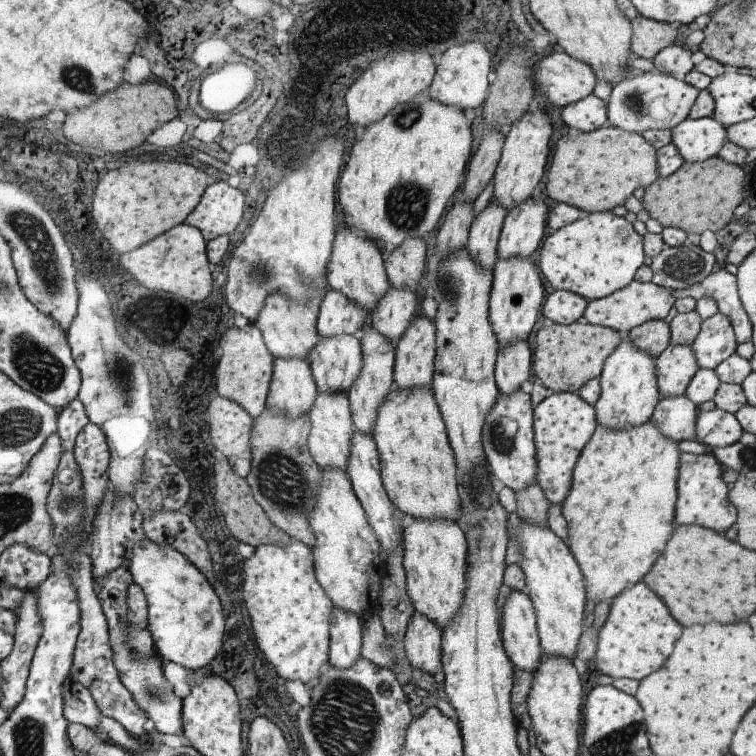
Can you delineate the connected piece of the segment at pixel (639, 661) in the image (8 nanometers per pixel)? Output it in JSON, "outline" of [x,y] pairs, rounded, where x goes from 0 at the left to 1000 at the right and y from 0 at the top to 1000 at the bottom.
{"outline":[[[849,767],[810,792],[804,817],[790,841],[784,872],[788,886],[813,898],[849,901],[884,874],[894,847],[902,839],[902,828],[886,815],[881,799],[868,786]]]}

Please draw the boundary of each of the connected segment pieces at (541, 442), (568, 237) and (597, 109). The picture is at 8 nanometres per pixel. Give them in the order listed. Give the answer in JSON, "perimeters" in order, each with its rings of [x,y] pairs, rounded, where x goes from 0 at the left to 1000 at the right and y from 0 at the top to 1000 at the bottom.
{"perimeters":[[[[739,519],[718,528],[706,541],[710,578],[710,639],[729,667],[743,667],[758,643],[765,604],[790,569],[790,541],[765,520]]],[[[807,280],[779,282],[775,288],[745,299],[735,308],[722,315],[717,325],[714,352],[717,362],[735,385],[754,385],[770,392],[778,398],[807,392],[811,386],[831,378],[839,370],[843,357],[849,352],[852,331],[849,331],[849,312],[836,302],[836,296],[825,287],[813,286]]],[[[779,126],[758,139],[747,140],[743,156],[754,172],[783,175],[794,171],[804,156],[804,138],[787,126]]]]}

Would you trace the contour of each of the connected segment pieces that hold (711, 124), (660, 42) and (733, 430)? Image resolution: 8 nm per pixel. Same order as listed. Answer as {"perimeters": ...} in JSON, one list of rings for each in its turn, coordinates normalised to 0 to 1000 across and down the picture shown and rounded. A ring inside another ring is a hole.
{"perimeters":[[[[944,155],[909,156],[889,171],[889,189],[901,201],[906,213],[931,214],[950,208],[950,200],[963,187],[960,168]]],[[[844,19],[837,32],[836,69],[841,75],[864,79],[876,65],[894,53],[894,40],[886,32]]],[[[955,541],[926,544],[921,552],[919,582],[940,595],[976,585],[984,569],[972,548]]]]}

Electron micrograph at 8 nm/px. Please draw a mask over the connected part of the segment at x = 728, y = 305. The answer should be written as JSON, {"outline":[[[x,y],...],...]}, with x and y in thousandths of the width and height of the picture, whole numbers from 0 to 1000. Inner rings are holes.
{"outline":[[[954,354],[951,360],[939,361],[929,373],[907,384],[892,385],[894,396],[910,392],[921,397],[926,397],[929,392],[939,392],[950,403],[951,413],[966,422],[975,455],[995,452],[995,427],[978,396],[975,364]]]}

